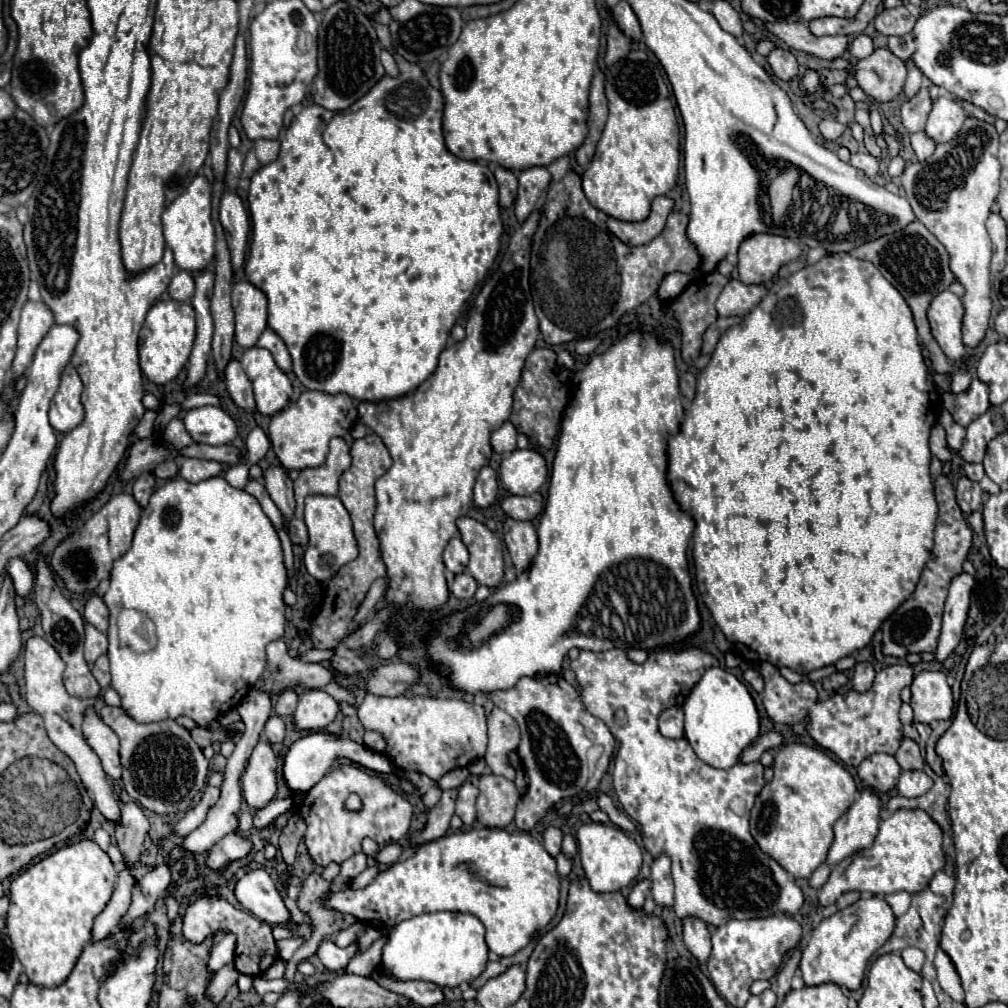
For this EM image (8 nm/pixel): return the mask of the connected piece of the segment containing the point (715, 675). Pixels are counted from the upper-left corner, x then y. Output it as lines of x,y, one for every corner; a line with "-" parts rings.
711,667
691,689
683,703
685,737
695,755
711,767
729,769
739,753
759,735
759,715
747,687
723,667

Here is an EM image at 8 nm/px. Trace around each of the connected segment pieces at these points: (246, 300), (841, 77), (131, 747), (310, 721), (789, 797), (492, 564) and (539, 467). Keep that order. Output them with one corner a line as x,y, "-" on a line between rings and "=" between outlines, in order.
249,281
235,283
231,291
235,311
235,341
241,347
253,347
267,329
267,297
=
829,71
829,73
825,75
825,79
823,79
823,89
825,89
825,91
831,91
831,87
837,85
837,83
845,85
847,77
849,77
847,71
=
101,707
99,717
109,725
121,741
121,765
123,765
123,785
127,795
141,807
159,813
185,813
193,797
207,785
209,761
203,751
191,739
189,731
177,725
173,719
157,723
137,723
125,715
121,707
=
307,691
299,695
299,705
293,713
295,731
321,731
339,713
337,701
325,691
=
787,743
773,761
773,779
765,783
749,813
751,835
763,853
773,857
793,877
809,879
825,861
835,839
835,821
851,807
857,785
853,775
829,757
825,751
805,745
=
461,517
457,519
461,539
469,551
469,571
479,585
489,589
497,587
503,579
503,551
501,541
483,523
=
517,449
501,461
501,483
513,495
533,495
547,479
545,459
531,449

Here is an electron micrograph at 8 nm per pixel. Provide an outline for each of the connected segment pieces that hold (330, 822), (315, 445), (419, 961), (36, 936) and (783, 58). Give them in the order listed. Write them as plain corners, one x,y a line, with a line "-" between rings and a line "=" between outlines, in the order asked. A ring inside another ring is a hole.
337,765
305,793
303,801
297,805
297,813
307,823
305,847
309,857
315,865
327,867
329,863
341,865
345,859
359,853
363,837
371,837
379,845
403,839
411,827
413,805
379,775
371,775
359,765
-
349,793
357,793
361,797
361,811
347,811
343,807
=
303,391
295,403
275,413
269,423
269,439
279,465
285,469
305,469
323,465
329,453
331,437
347,435
349,429
355,425
357,417
357,407
351,399
349,409
349,395
345,393
325,395
321,391
=
445,911
445,913
425,913
425,915
417,915
413,919
401,921
397,927
391,929
389,939
383,947
381,969
395,975
401,981
421,979
421,981
437,983
439,987
459,987
461,983
475,981
485,971
487,955
489,955
489,949
485,945
485,927
475,915
449,913
449,911
=
93,839
57,849
11,881
7,933
31,983
55,987
69,977
73,963
89,941
93,919
111,899
115,883
117,871
=
777,47
777,49
773,49
773,51
769,53
767,61
769,61
771,71
773,71
775,77
779,77
779,79
783,79
783,81
791,81
791,79
797,77
797,67
799,67
799,65
797,65
797,59
793,57
791,51

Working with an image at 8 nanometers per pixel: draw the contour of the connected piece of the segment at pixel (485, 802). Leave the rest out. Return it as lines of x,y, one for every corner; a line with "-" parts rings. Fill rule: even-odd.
493,773
481,775
479,779
479,797
477,797
477,821
483,827
507,827
515,817
515,807
521,795
515,789
515,783
497,777

